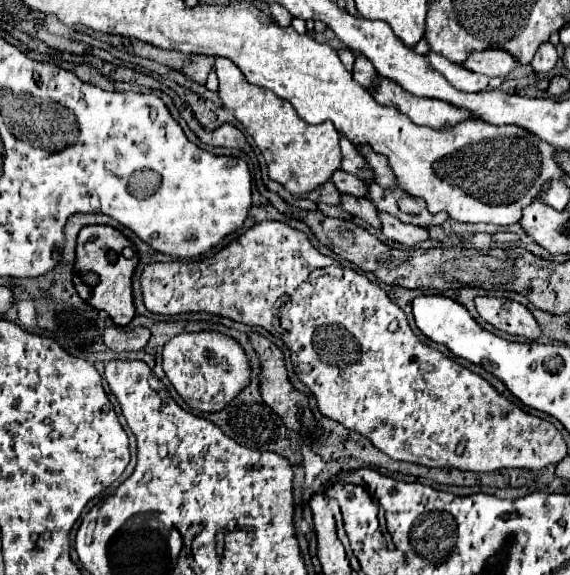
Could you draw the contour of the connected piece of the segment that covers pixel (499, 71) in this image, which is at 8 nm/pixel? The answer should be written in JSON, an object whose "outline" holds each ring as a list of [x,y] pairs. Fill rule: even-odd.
{"outline":[[[486,49],[470,53],[462,63],[462,67],[488,77],[506,77],[516,67],[516,61],[514,57],[510,57],[510,53],[502,49]]]}

